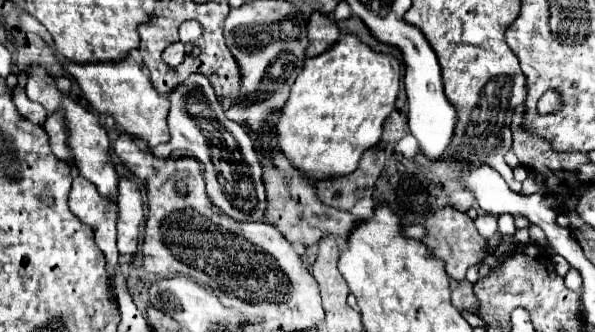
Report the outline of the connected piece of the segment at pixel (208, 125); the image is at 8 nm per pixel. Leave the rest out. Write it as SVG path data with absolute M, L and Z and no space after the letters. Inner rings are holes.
M200 72L190 74L186 82L182 82L168 94L168 102L170 102L168 126L172 134L168 148L186 150L198 162L204 164L206 192L208 196L212 196L212 202L220 210L224 210L224 214L240 222L262 220L266 198L264 198L262 170L254 152L254 144L242 126L226 118L208 78Z

